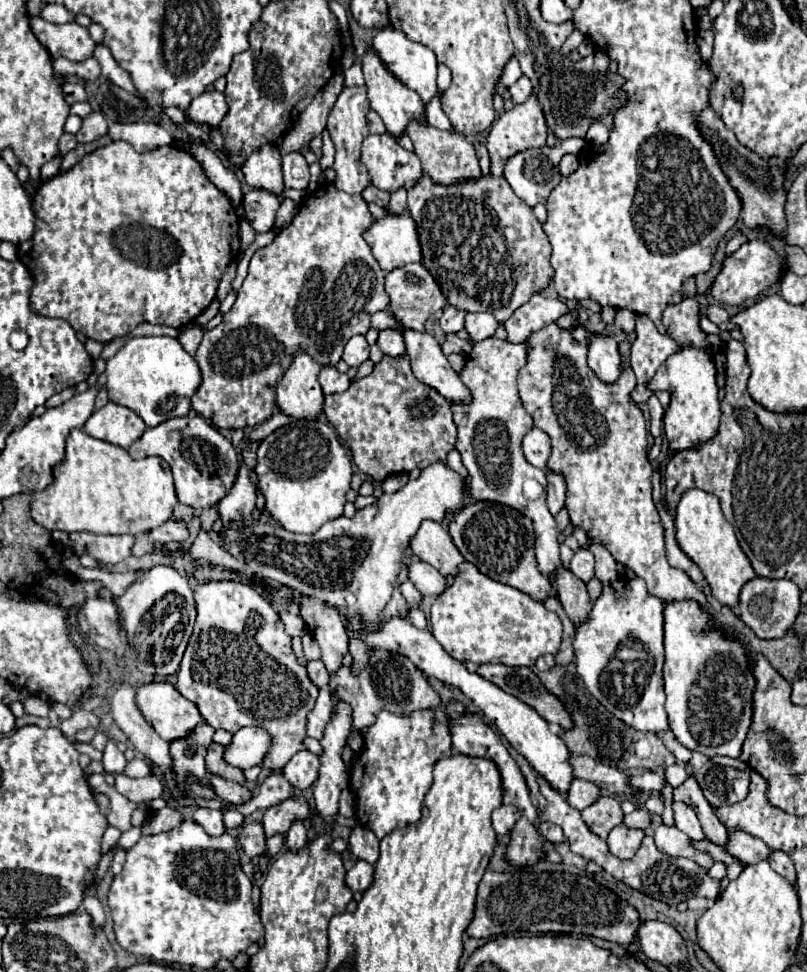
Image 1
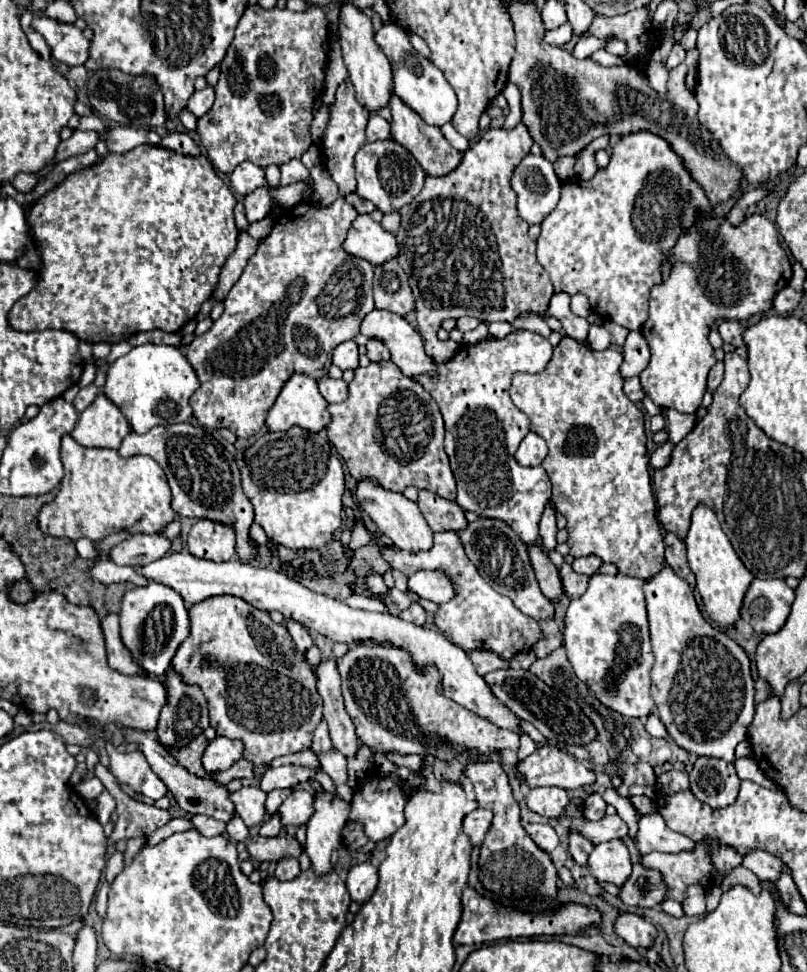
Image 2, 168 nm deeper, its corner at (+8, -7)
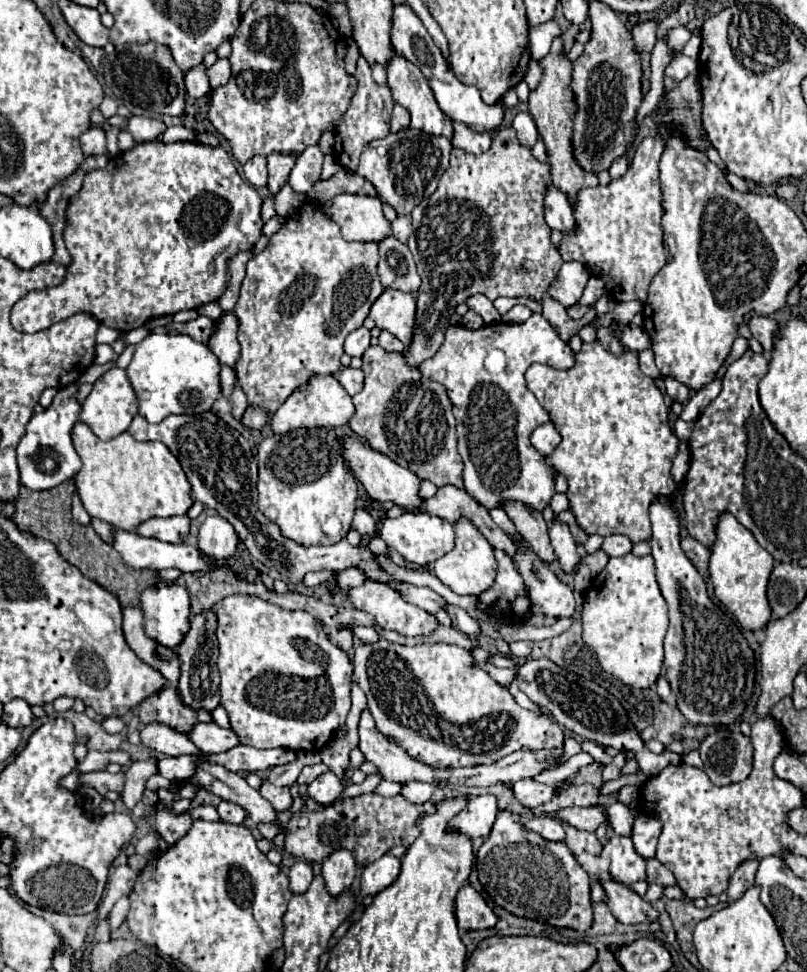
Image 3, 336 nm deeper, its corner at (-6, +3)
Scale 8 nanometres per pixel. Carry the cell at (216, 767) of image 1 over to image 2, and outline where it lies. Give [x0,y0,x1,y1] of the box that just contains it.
[168,733,208,777]

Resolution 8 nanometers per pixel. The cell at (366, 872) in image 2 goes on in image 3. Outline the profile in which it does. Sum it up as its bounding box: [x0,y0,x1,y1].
[360,853,400,897]

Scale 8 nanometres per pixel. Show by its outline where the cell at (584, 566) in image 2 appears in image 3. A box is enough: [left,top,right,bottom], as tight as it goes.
[600,535,632,557]

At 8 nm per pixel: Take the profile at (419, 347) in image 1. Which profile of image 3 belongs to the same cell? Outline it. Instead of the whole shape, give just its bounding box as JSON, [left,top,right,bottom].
[370,289,416,345]

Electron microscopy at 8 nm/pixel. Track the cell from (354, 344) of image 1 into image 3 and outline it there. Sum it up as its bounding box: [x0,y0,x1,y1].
[344,327,370,357]

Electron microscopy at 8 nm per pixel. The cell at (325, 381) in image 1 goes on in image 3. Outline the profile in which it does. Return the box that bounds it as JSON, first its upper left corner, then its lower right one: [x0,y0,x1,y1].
[336,367,364,395]

